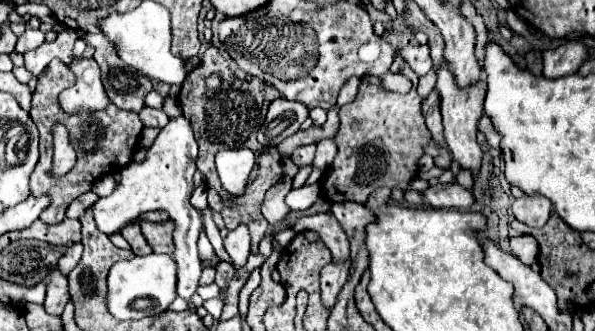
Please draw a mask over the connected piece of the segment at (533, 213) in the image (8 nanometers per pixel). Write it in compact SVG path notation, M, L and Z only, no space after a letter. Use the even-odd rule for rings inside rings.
M522 194L512 202L512 212L516 220L526 222L528 226L540 228L550 218L552 202L542 194Z

